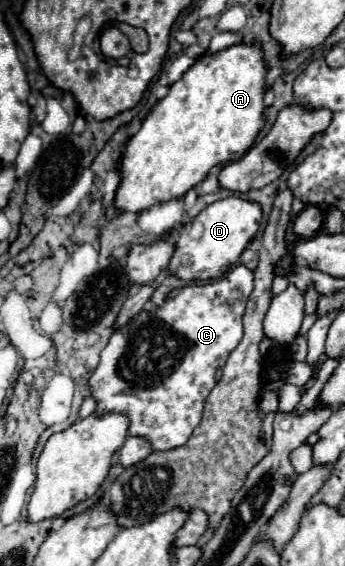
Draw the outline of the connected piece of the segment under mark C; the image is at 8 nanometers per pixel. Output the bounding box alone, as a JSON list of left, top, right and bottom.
[90,266,254,450]

